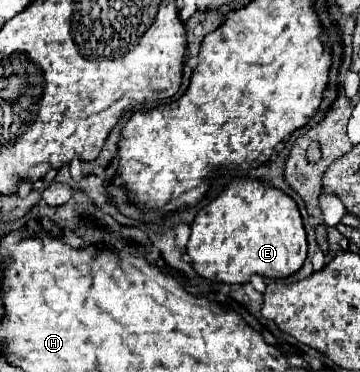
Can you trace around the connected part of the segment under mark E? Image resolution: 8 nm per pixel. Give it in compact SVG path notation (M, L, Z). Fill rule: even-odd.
M241 178L231 182L209 206L205 206L191 224L191 238L187 244L191 266L201 278L219 280L225 284L247 284L253 274L263 278L287 278L295 274L307 258L307 234L303 230L297 204L273 186L263 186L259 180Z

